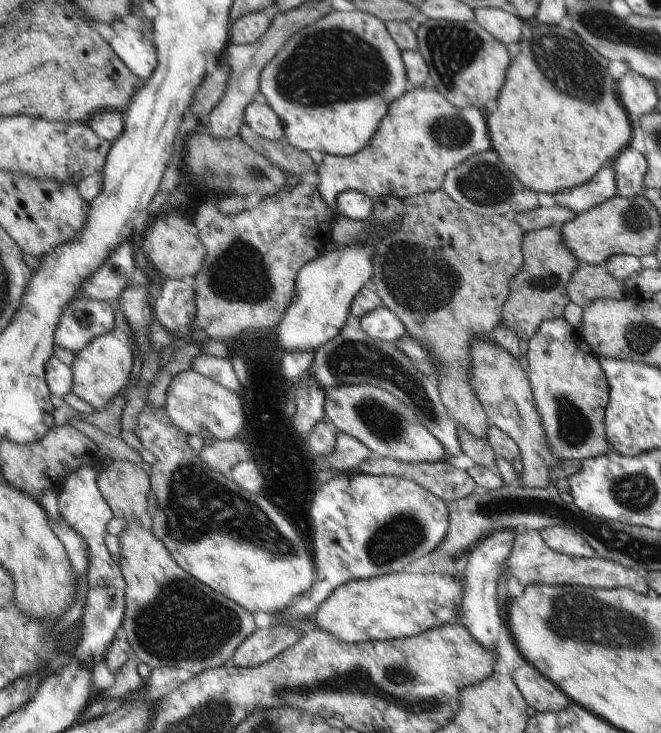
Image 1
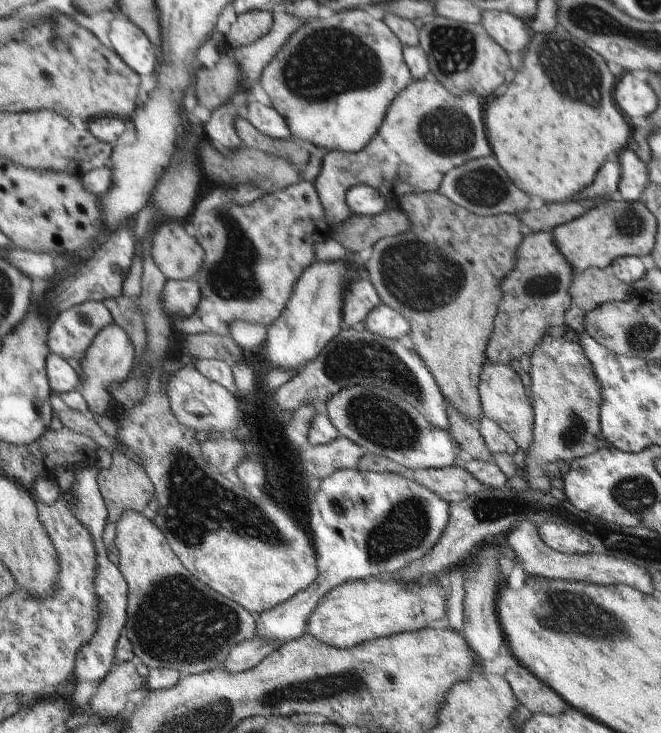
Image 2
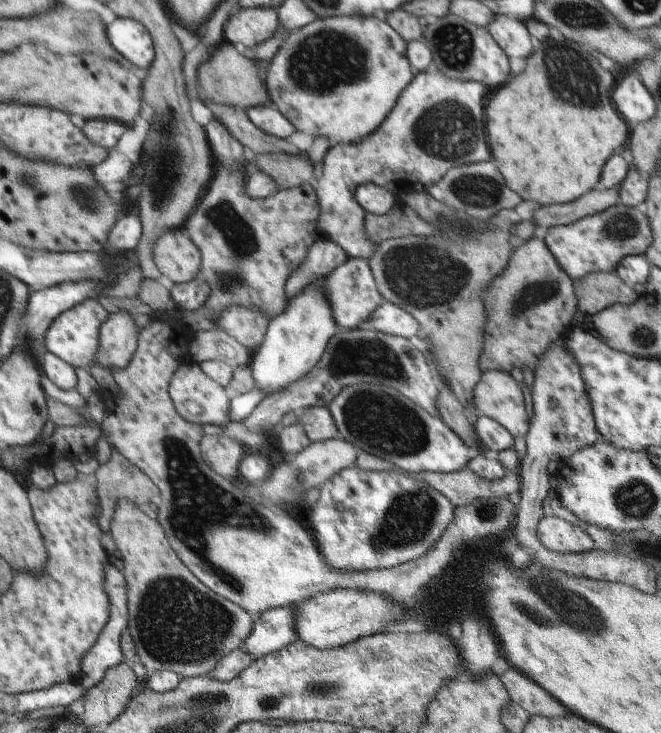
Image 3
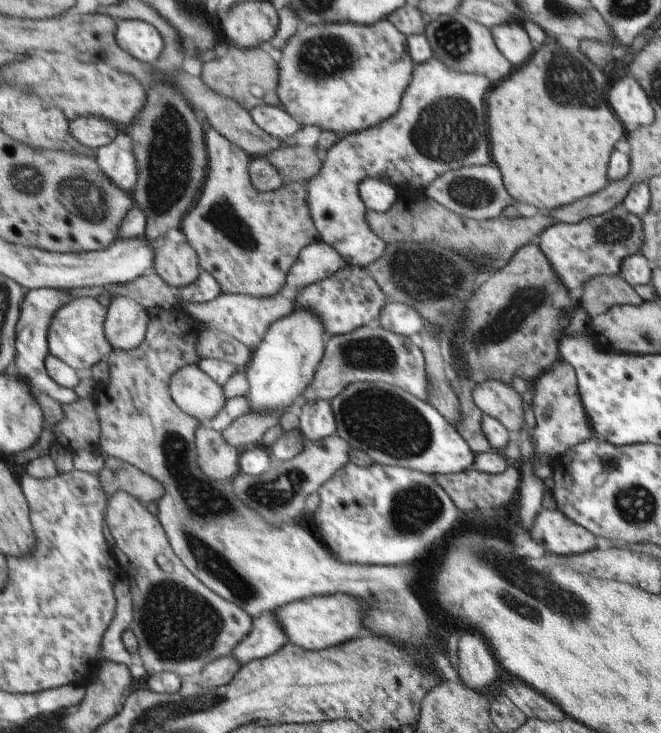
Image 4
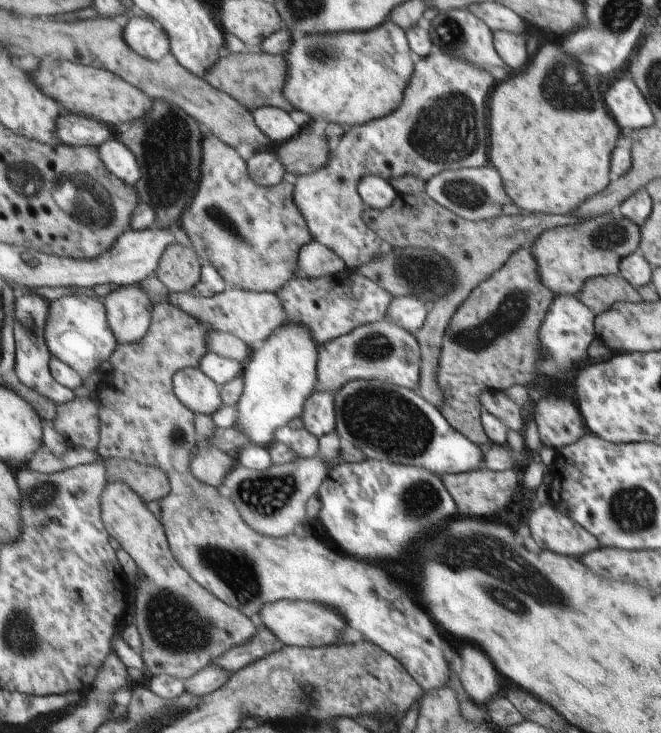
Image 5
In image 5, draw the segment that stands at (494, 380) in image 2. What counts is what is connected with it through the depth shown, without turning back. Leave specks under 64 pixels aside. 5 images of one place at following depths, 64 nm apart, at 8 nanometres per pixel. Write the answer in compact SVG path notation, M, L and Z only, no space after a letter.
M484 391L479 398L483 410L497 418L506 430L521 431L523 420L519 416L519 408L501 391Z

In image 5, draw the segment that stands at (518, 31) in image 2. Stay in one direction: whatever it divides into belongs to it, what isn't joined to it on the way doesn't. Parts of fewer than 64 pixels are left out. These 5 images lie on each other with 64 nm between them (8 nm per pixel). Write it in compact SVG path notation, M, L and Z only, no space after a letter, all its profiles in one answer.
M503 30L492 32L492 46L495 53L513 73L523 70L529 62L525 45L526 40L523 35Z

